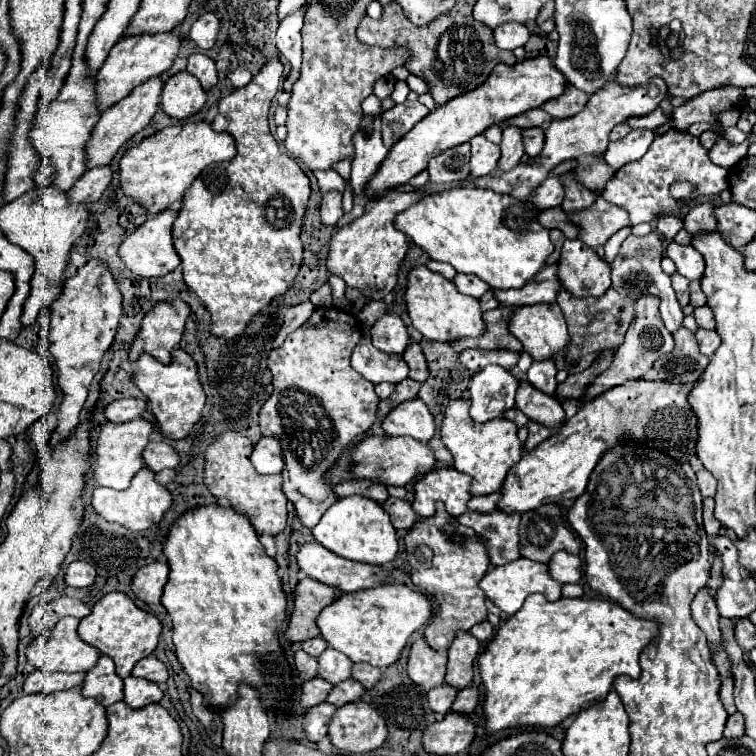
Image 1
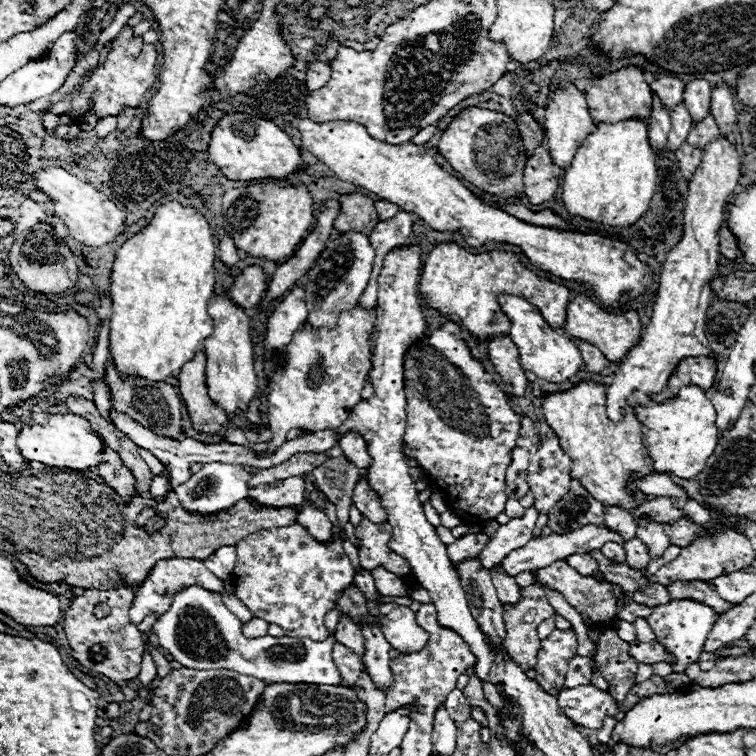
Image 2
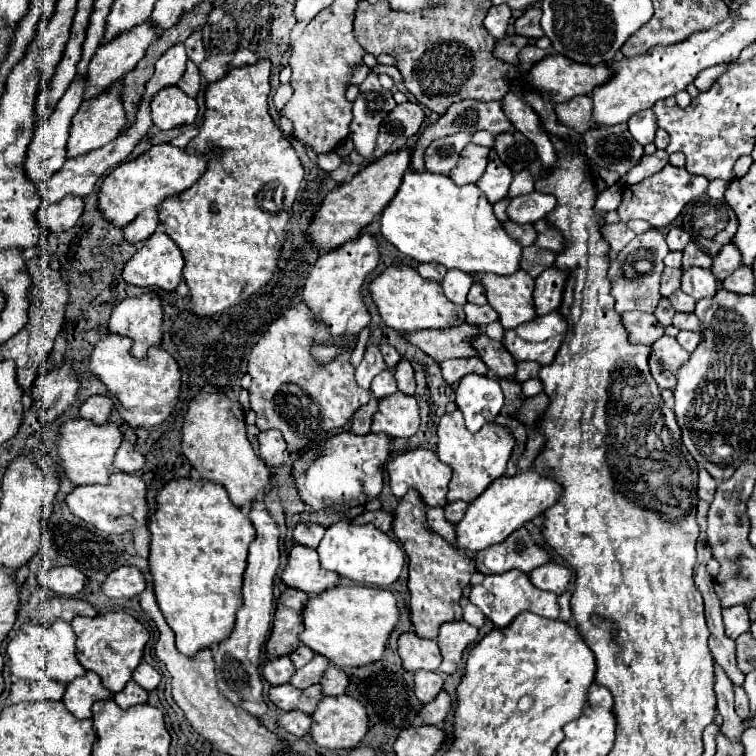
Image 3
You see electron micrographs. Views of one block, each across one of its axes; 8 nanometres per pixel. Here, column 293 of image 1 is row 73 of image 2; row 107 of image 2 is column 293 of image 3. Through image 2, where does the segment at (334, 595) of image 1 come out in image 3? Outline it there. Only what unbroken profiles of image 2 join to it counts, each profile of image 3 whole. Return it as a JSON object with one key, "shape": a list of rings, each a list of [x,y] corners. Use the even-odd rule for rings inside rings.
{"shape":[[[288,588],[276,602],[274,624],[270,640],[266,642],[268,656],[282,656],[292,654],[300,646],[300,632],[302,632],[302,608],[308,602],[308,594]]]}

